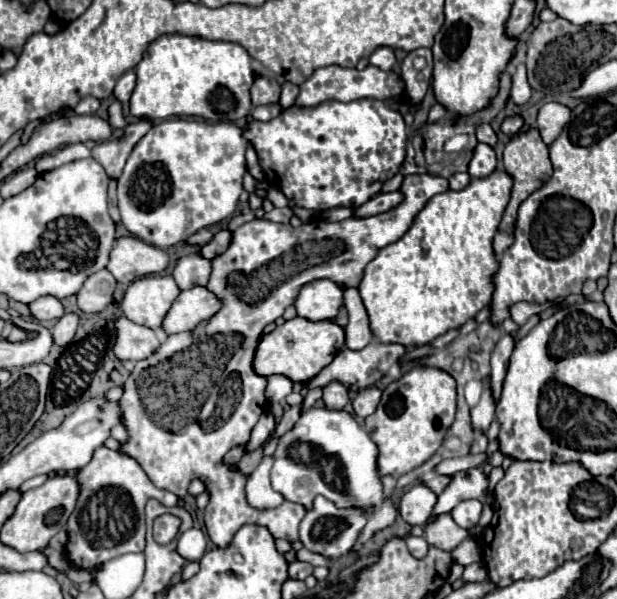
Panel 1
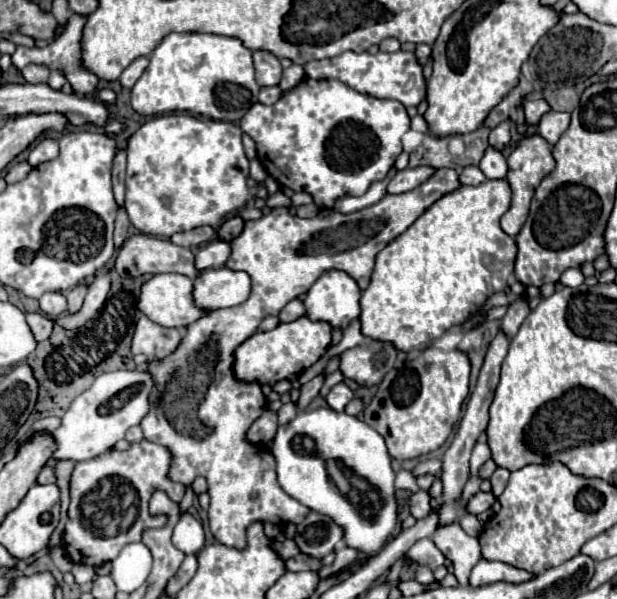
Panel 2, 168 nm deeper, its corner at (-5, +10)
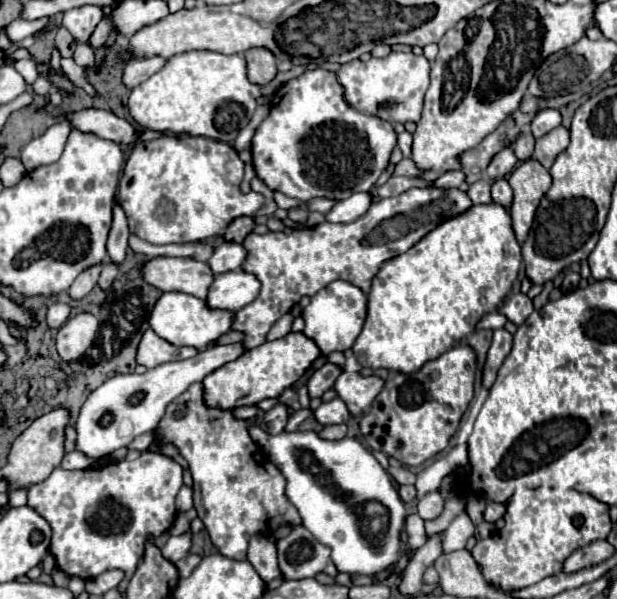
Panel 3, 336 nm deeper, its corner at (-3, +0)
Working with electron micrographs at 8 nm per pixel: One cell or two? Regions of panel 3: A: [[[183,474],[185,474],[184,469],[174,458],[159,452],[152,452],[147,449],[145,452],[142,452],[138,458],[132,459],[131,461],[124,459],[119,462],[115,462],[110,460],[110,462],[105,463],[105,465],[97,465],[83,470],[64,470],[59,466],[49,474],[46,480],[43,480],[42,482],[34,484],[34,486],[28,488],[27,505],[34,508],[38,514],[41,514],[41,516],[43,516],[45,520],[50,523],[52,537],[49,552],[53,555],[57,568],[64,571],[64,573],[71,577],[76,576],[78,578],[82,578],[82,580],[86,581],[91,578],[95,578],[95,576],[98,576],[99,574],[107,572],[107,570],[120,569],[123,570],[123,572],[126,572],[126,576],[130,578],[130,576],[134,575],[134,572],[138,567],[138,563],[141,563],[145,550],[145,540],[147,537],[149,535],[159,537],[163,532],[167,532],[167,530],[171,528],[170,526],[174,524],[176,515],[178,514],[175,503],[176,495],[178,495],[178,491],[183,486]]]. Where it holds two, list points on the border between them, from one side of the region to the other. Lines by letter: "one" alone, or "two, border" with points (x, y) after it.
A: one

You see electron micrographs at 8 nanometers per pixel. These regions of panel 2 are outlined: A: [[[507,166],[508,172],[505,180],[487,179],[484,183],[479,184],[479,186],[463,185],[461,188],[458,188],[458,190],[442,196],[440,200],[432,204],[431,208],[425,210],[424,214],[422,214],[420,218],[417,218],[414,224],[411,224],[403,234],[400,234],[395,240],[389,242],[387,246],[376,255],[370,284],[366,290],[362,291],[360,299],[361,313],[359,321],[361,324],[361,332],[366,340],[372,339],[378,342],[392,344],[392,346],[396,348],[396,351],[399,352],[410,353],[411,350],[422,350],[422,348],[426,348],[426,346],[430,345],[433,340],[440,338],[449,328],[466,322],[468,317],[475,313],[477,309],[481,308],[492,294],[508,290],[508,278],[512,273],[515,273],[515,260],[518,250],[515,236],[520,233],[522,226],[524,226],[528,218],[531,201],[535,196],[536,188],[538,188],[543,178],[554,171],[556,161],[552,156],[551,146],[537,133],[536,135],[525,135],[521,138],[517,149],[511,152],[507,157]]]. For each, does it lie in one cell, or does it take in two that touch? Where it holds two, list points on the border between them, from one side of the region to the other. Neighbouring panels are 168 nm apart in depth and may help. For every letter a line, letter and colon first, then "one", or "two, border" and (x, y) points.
A: two, border (505, 178), (510, 189), (510, 204), (501, 216), (500, 226), (514, 237)

